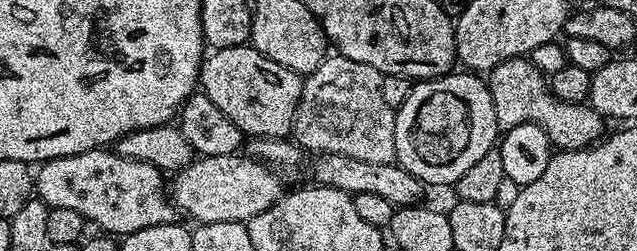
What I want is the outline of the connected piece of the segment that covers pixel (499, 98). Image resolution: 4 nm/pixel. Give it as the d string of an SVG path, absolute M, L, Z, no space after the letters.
M528 56L512 57L510 61L488 70L487 84L491 91L491 103L495 103L495 119L502 130L533 122L543 129L551 146L561 151L587 149L606 136L606 122L601 114L588 104L576 105L559 100L546 74L541 73Z

